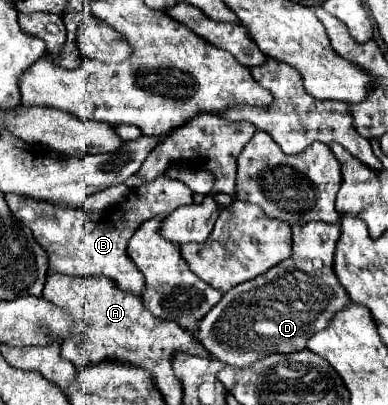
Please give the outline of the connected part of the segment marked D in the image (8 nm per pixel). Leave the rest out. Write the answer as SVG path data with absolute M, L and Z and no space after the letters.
M306 223L306 225L294 225L292 227L292 255L284 259L282 263L274 265L266 273L236 285L230 289L220 303L204 317L198 321L196 337L198 341L214 353L222 363L234 365L234 367L250 367L256 361L260 361L266 355L274 353L298 353L306 349L306 341L318 333L330 327L330 321L336 317L338 311L348 307L352 301L338 281L334 273L334 251L336 243L342 235L340 225L330 225L330 223Z

